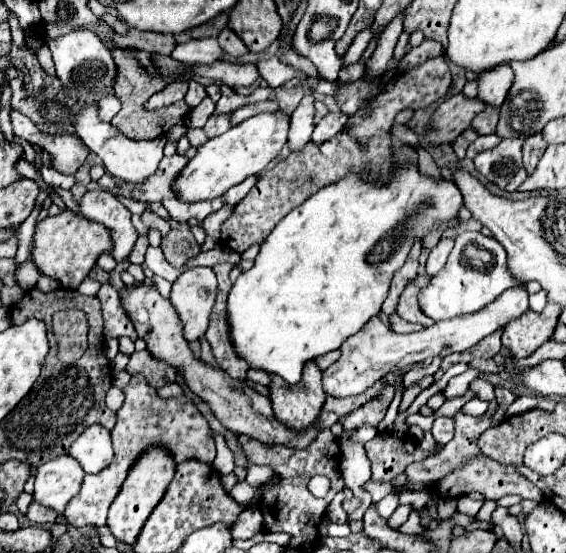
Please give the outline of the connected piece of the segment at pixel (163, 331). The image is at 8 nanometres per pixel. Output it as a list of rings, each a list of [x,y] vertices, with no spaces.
[[[135,283],[133,287],[123,287],[119,291],[119,299],[121,299],[123,311],[135,325],[137,335],[147,343],[147,351],[151,351],[151,355],[155,359],[165,361],[167,365],[175,367],[183,375],[185,385],[209,405],[209,409],[213,411],[213,415],[219,419],[219,423],[225,429],[229,429],[235,435],[247,435],[247,437],[257,439],[267,445],[289,443],[291,447],[303,449],[303,447],[307,447],[307,443],[311,443],[311,437],[307,433],[289,431],[275,419],[271,401],[265,395],[257,393],[243,381],[231,379],[225,371],[195,359],[189,349],[189,343],[183,337],[183,325],[179,323],[179,315],[175,311],[175,307],[171,305],[169,299],[161,297],[155,287],[149,287],[145,283]]]

